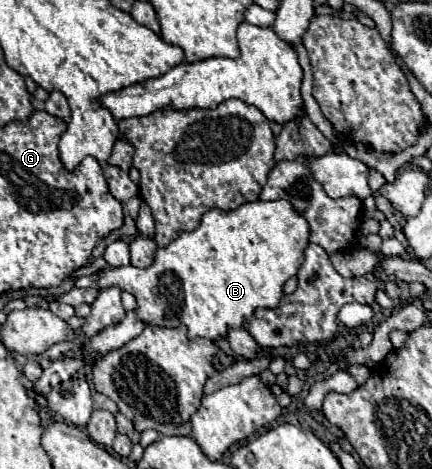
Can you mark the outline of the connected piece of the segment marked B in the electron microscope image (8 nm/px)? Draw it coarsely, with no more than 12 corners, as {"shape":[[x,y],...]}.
{"shape":[[286,201],[210,209],[150,267],[106,267],[148,325],[224,337],[308,247]]}

